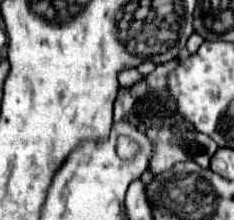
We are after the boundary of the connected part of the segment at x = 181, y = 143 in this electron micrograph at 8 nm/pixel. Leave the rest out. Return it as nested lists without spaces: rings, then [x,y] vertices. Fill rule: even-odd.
[[[174,61],[158,65],[142,83],[138,83],[130,89],[120,89],[118,99],[114,103],[114,121],[124,119],[124,121],[130,121],[132,125],[136,125],[140,131],[148,131],[148,137],[154,143],[154,155],[150,159],[150,171],[154,175],[172,169],[172,165],[176,165],[180,161],[196,161],[200,167],[206,169],[210,165],[212,155],[218,149],[218,145],[208,135],[196,133],[190,123],[182,121],[172,97],[168,97],[166,77],[174,69],[174,65],[176,65]],[[146,93],[148,93],[148,101],[146,101]]]

